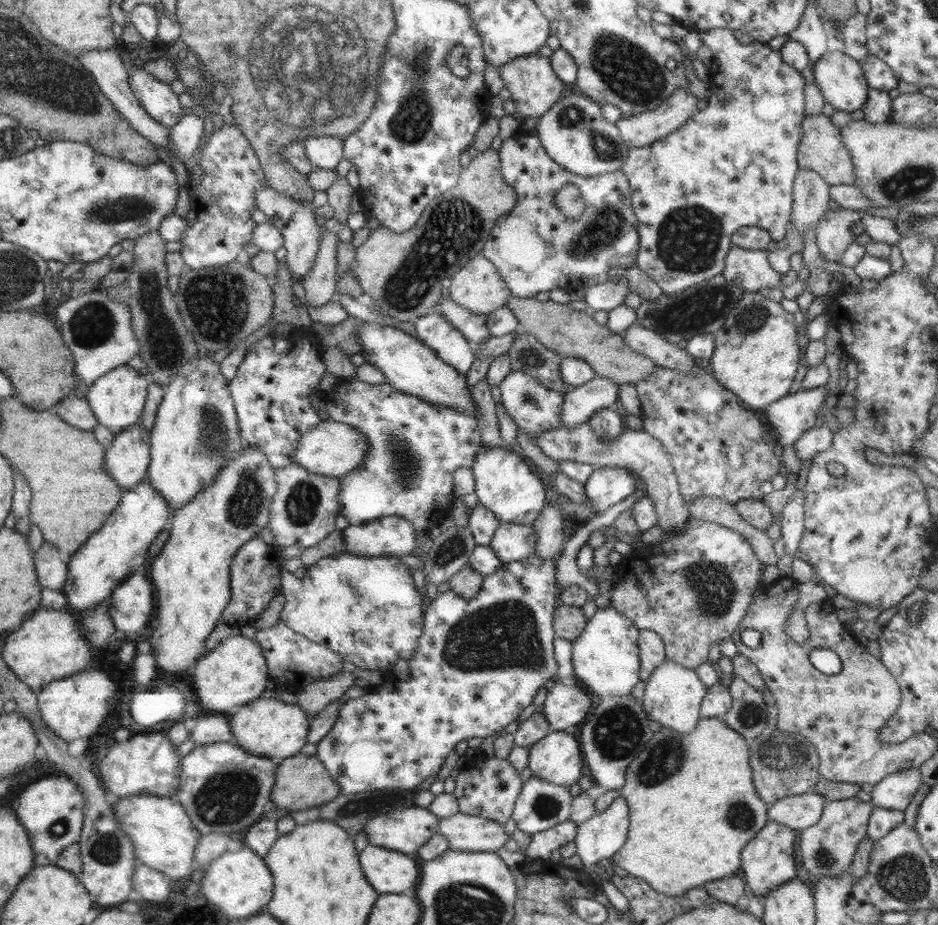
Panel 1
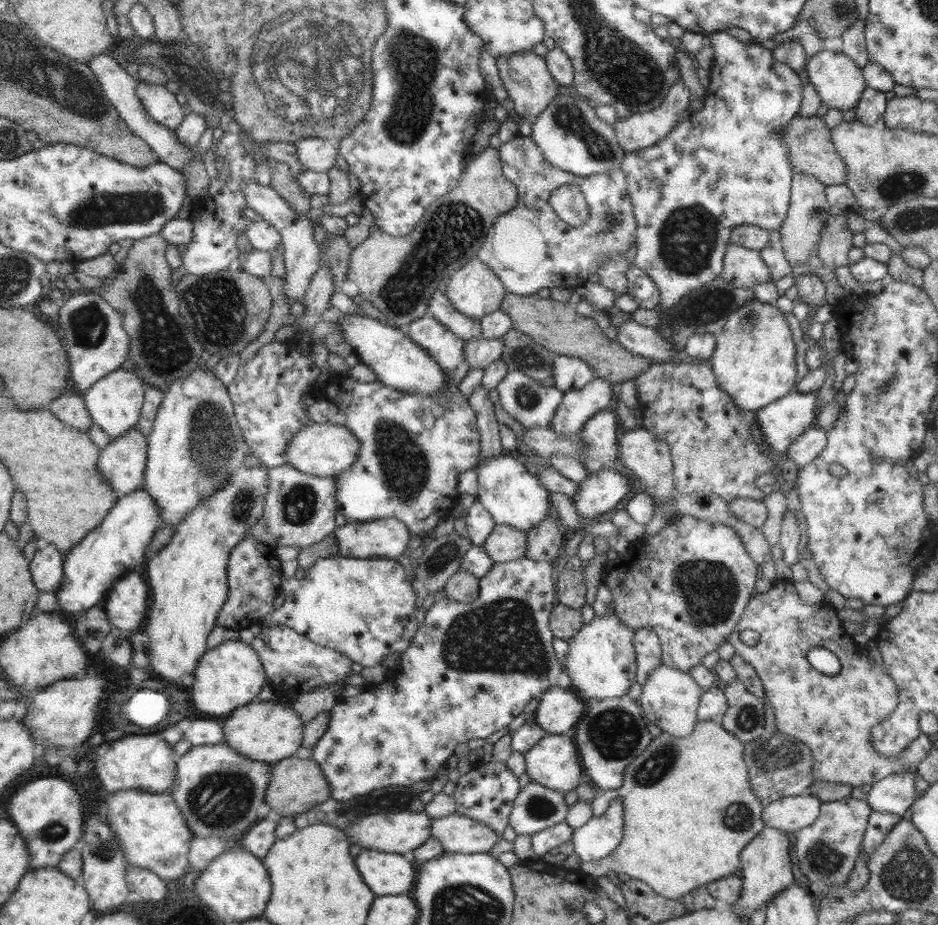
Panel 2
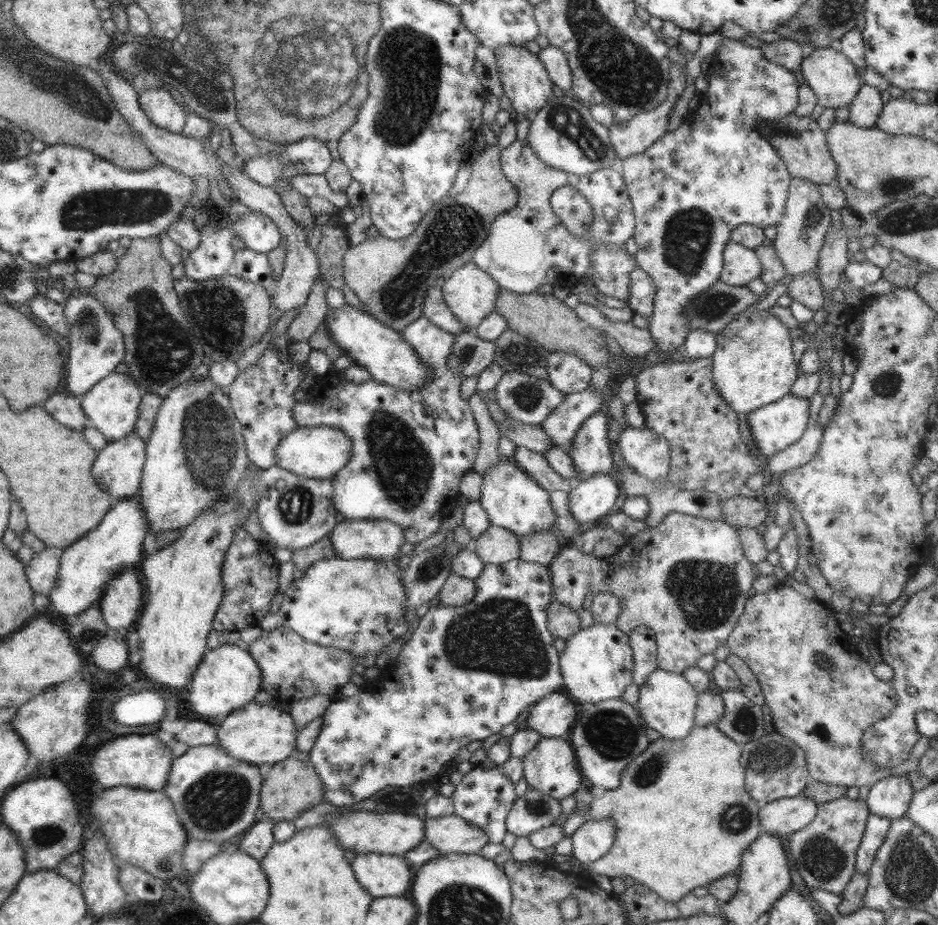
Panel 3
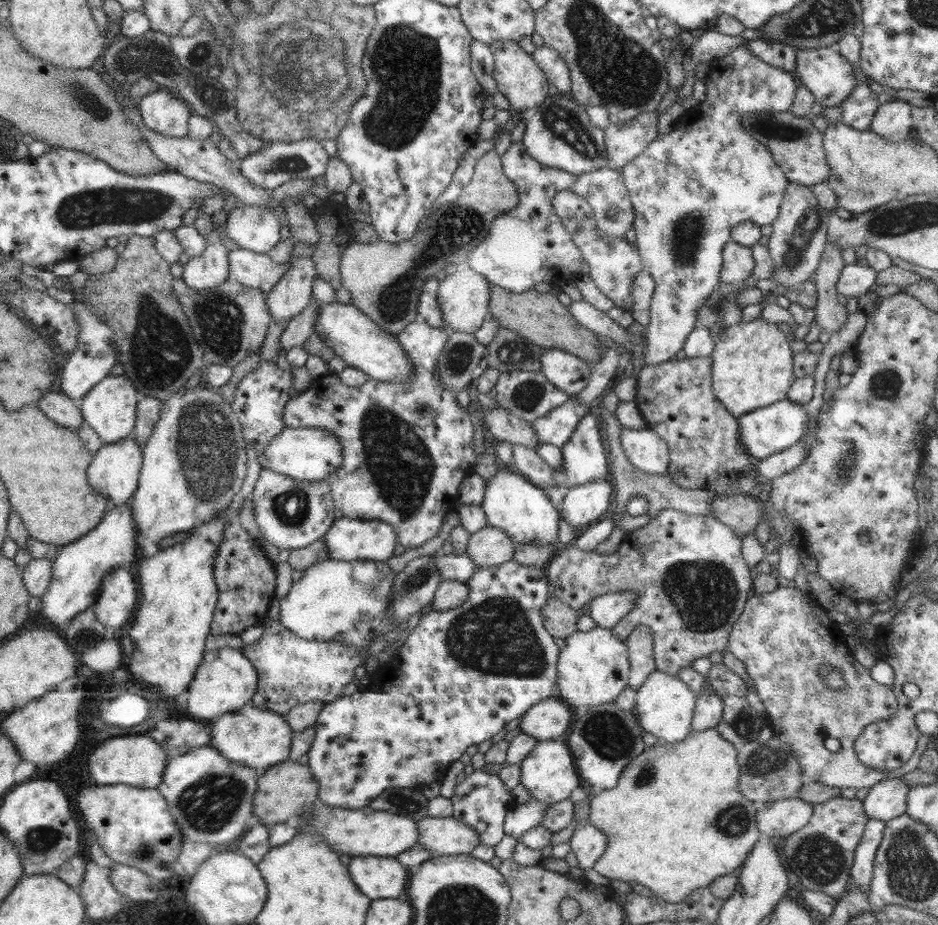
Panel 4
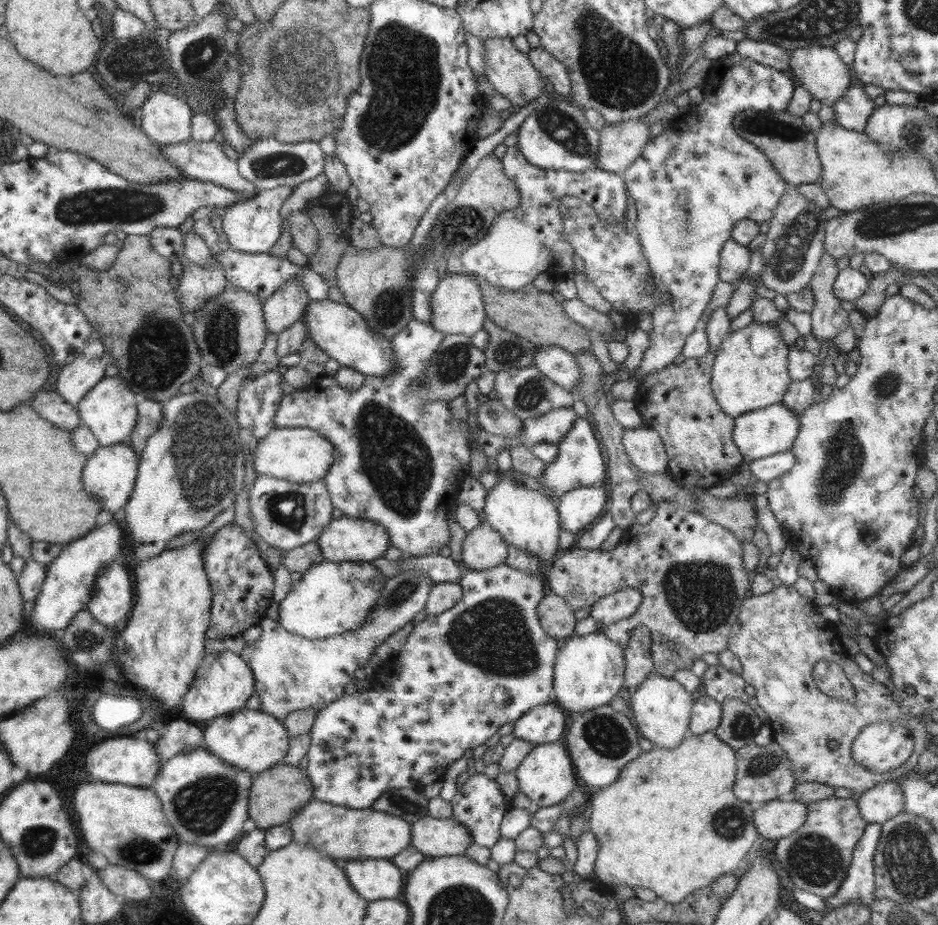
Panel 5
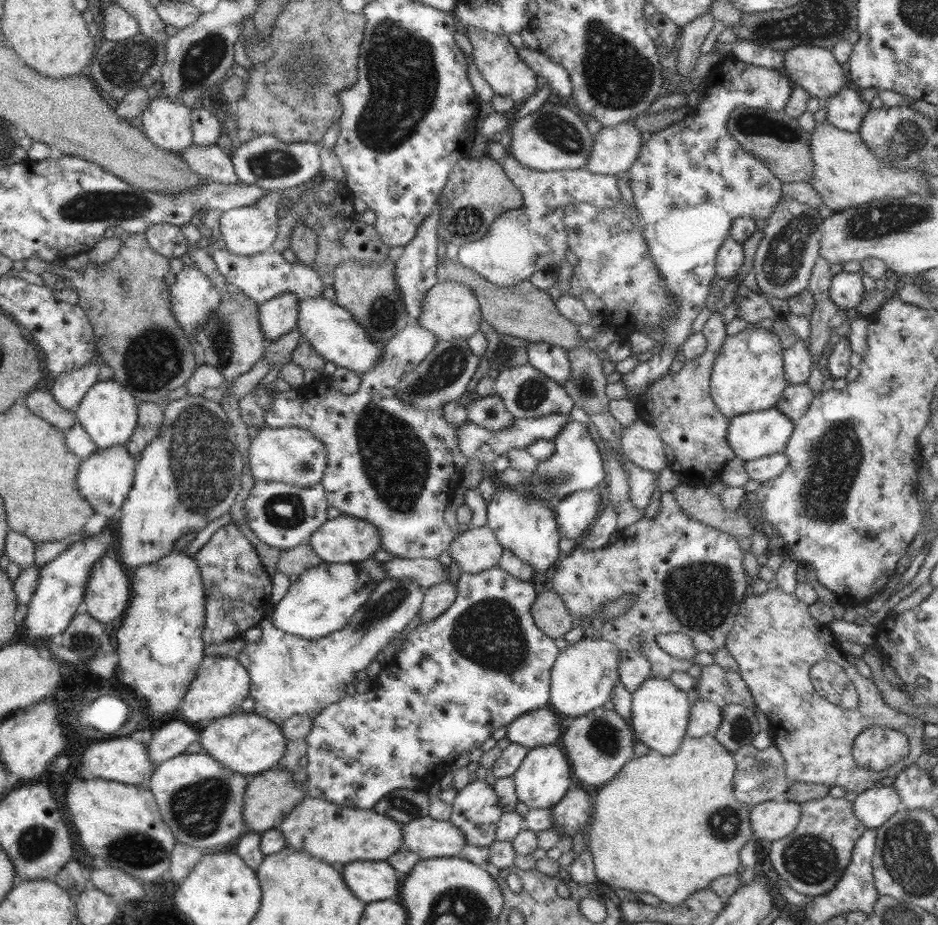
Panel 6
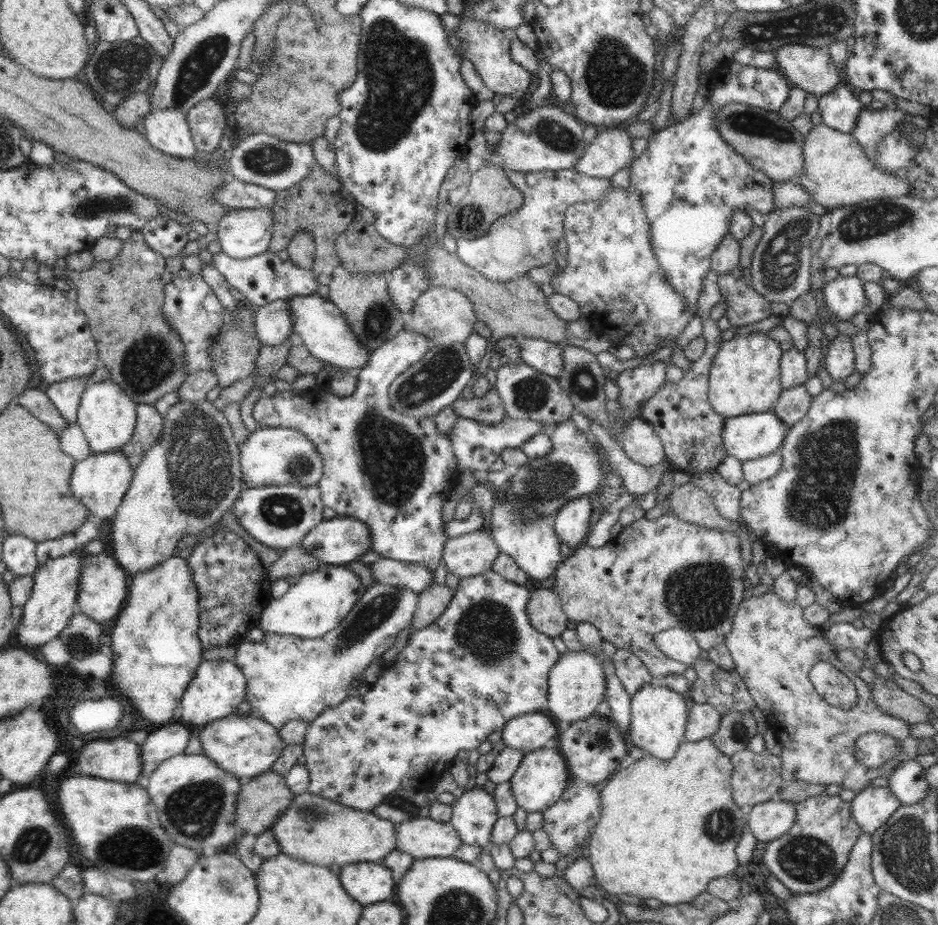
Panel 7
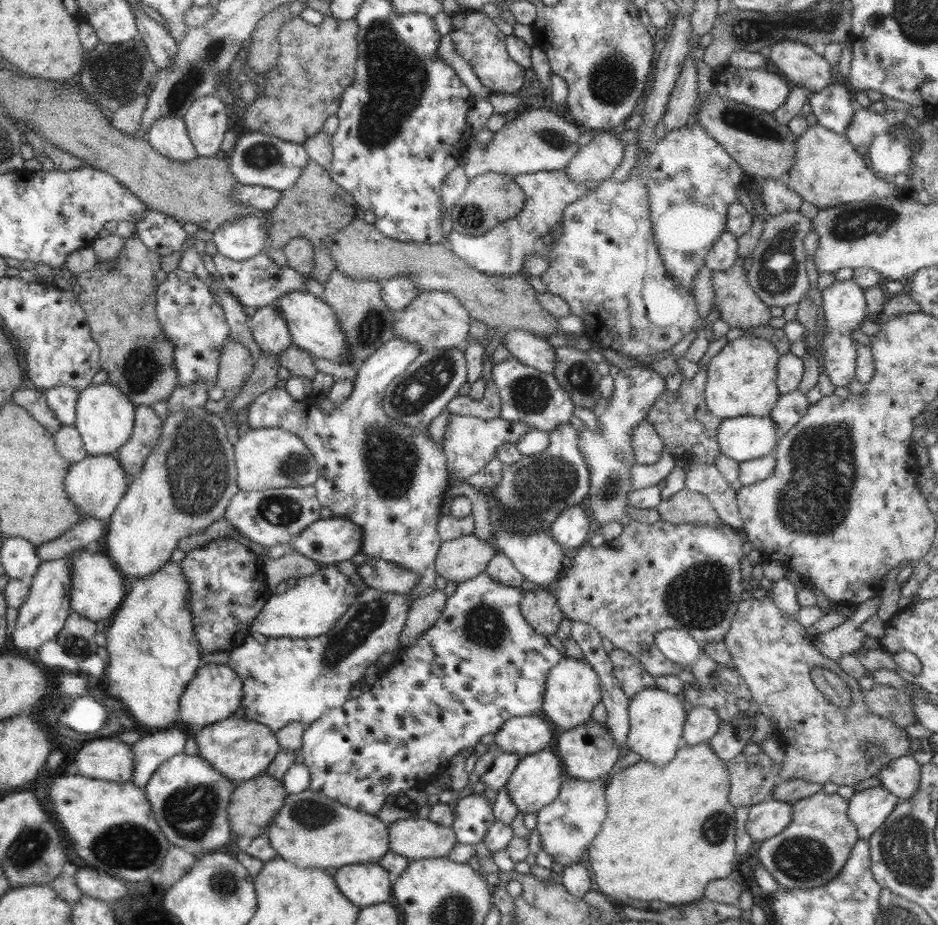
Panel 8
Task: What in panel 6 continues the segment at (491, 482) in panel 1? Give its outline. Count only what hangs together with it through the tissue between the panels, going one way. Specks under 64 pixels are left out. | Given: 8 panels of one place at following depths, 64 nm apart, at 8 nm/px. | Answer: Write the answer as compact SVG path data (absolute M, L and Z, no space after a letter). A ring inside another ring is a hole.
M504 487L497 491L487 504L486 525L496 535L502 548L511 550L520 560L529 564L538 574L550 570L561 558L558 542L561 538L558 532L555 509L543 500L534 498L516 487Z

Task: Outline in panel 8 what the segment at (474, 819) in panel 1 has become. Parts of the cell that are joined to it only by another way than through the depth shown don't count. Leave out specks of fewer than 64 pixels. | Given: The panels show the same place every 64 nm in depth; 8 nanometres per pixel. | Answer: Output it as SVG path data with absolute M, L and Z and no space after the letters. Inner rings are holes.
M427 818L420 820L397 820L389 823L387 827L389 830L389 850L413 861L446 857L448 852L459 843L452 826L442 826Z

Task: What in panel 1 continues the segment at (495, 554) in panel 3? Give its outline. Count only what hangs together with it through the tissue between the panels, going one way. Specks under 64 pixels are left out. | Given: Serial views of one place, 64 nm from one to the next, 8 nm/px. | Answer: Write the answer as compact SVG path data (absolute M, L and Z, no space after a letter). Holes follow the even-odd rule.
M500 522L489 547L503 562L519 561L535 554L535 532L531 524Z

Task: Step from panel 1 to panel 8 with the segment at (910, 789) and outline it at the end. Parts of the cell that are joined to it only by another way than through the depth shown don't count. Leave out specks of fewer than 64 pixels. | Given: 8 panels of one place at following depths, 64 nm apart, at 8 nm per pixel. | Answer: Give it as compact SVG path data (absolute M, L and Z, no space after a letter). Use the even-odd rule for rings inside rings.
M879 785L855 792L848 801L848 818L855 824L859 838L869 840L894 810L899 798Z

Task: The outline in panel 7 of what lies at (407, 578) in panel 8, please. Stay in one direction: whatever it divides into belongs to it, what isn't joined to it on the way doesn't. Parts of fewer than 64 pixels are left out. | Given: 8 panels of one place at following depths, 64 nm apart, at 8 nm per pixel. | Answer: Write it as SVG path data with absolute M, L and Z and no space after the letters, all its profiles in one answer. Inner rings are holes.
M382 557L369 565L375 584L406 587L416 594L428 588L435 580L434 570L417 562Z

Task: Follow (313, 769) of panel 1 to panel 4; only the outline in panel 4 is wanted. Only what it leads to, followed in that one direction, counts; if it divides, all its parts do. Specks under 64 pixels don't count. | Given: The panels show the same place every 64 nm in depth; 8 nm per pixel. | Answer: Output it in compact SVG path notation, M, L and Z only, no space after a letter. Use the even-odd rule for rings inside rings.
M290 758L269 767L265 774L257 778L252 812L254 821L262 824L278 824L286 822L292 816L308 812L319 804L318 781L314 778L308 765L300 764Z

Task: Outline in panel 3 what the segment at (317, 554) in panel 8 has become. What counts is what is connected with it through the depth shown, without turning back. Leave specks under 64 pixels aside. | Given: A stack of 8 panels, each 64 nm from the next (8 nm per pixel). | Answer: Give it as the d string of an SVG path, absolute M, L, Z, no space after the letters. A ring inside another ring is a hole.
M344 519L336 523L330 536L336 557L344 560L370 559L375 561L393 560L405 548L403 530L393 522L382 519Z

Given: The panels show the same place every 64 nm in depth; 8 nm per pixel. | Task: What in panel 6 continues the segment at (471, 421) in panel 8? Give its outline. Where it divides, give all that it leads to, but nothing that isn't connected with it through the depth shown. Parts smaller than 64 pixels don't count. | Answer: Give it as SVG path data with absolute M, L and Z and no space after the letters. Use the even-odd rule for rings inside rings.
M549 414L548 416L540 417L537 419L514 419L514 422L501 431L491 431L482 428L468 420L464 421L461 425L457 426L457 439L459 442L460 452L467 458L472 460L478 458L483 462L488 470L491 465L499 456L505 454L510 448L526 448L538 439L554 440L554 437L565 427L565 424L571 420L569 414Z

